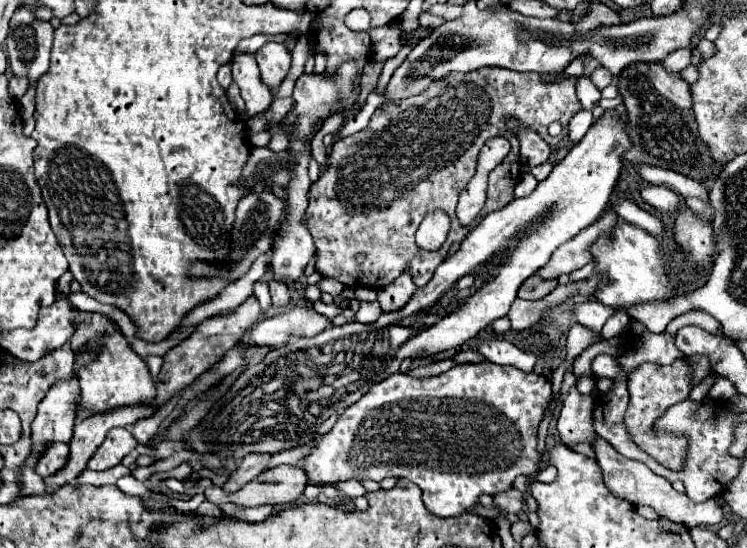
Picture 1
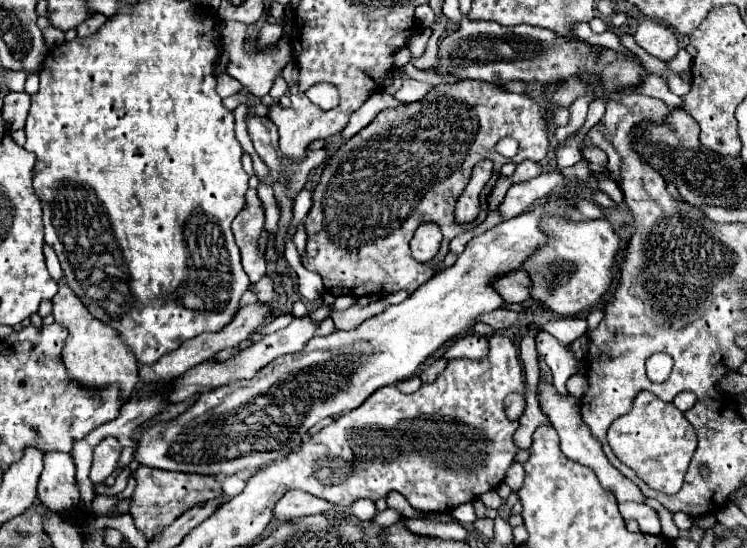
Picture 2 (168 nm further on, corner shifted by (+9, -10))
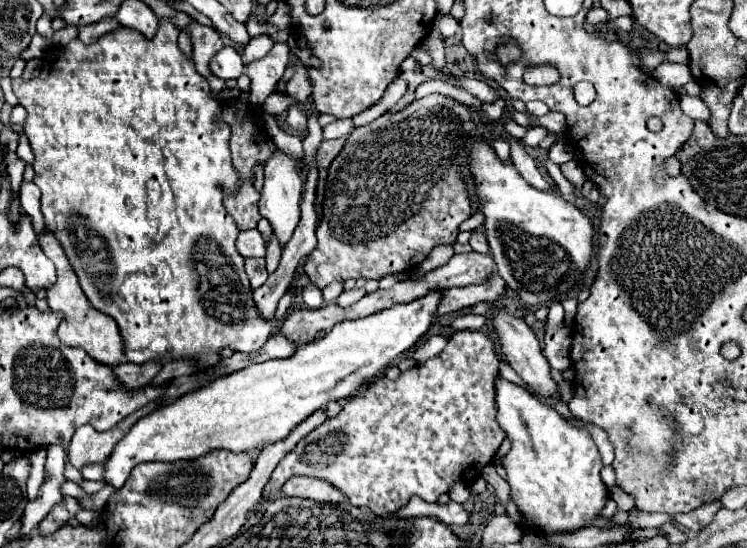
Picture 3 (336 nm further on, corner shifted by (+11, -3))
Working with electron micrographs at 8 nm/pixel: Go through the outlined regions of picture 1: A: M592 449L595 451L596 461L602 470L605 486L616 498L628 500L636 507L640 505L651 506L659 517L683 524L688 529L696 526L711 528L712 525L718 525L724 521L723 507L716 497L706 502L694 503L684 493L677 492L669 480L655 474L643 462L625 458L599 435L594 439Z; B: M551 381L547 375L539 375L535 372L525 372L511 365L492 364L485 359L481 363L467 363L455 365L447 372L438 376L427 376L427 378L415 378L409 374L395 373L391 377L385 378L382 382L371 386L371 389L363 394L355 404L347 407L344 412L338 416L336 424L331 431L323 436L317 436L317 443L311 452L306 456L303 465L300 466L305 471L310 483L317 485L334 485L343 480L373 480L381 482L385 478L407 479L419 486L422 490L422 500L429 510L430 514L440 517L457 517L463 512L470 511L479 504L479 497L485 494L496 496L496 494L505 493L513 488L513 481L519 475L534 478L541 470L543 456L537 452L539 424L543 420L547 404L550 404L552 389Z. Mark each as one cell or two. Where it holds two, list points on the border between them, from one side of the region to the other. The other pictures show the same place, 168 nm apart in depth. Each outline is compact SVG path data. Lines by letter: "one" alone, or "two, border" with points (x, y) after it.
A: one
B: one

